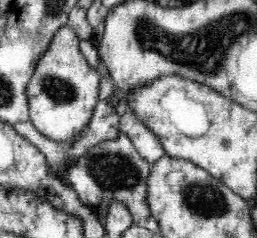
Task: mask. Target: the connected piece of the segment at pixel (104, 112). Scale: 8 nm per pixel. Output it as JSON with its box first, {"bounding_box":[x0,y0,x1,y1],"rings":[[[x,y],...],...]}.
{"bounding_box":[67,97,121,162],"rings":[[[109,97],[99,101],[92,113],[90,122],[83,131],[83,135],[69,146],[67,152],[69,159],[76,162],[76,159],[93,144],[115,139],[121,132],[119,129],[120,113],[120,107],[112,106]]]}

